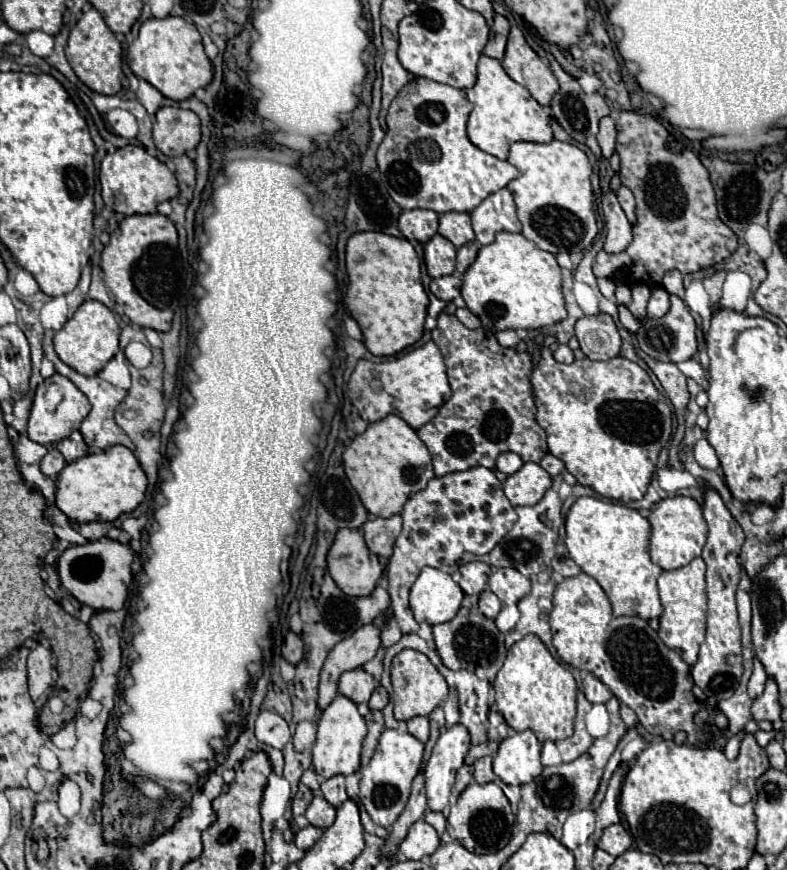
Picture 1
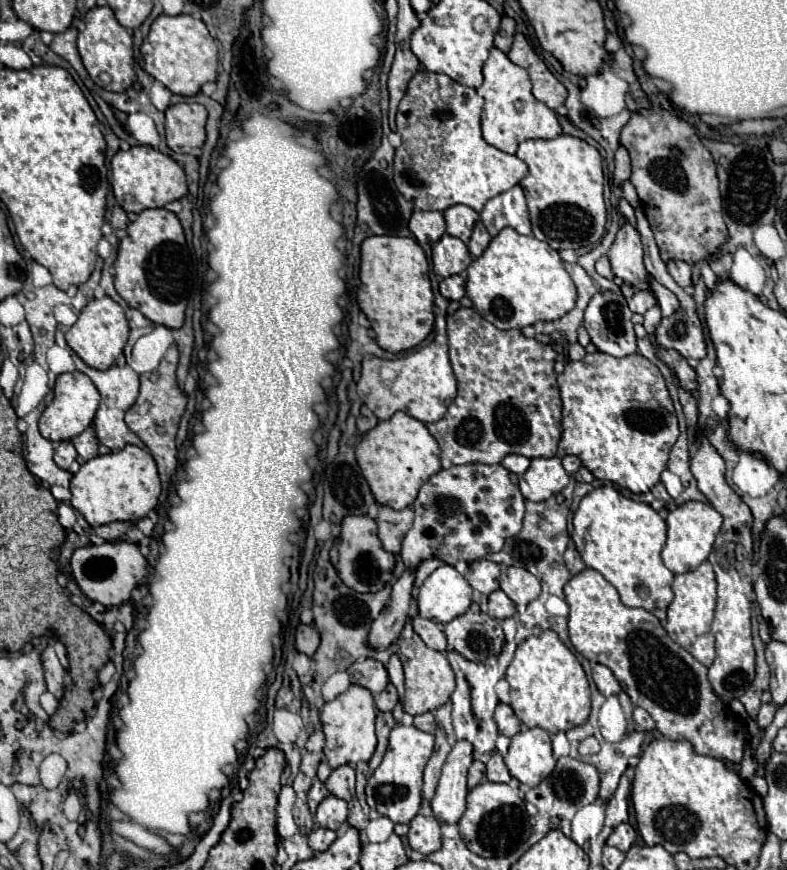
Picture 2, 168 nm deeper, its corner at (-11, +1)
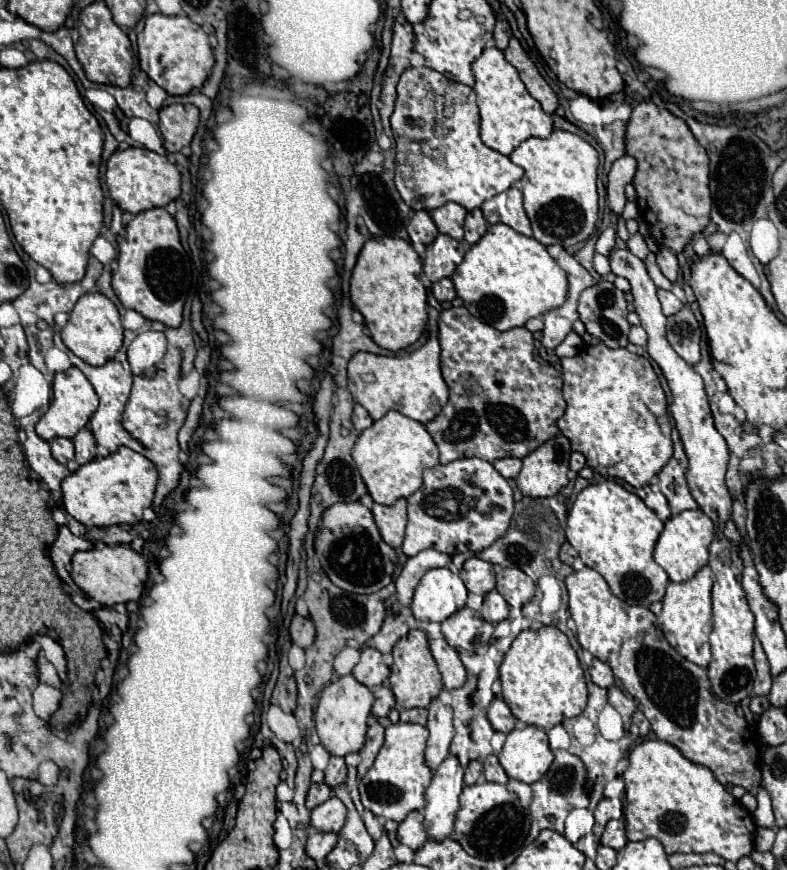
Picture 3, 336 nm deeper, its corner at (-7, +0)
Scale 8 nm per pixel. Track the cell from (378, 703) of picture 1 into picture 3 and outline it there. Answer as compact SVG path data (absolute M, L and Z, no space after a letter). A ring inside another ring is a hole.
M380 688L378 692L376 692L376 702L374 702L374 706L372 706L372 714L374 716L378 716L378 718L384 718L384 716L388 716L388 712L394 708L394 694L392 694L392 690L390 688Z

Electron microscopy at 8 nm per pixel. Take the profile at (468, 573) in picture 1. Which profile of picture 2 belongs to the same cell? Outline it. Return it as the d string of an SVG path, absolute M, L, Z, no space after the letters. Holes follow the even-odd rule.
M480 559L480 561L470 563L466 579L476 591L488 595L488 593L492 593L500 587L498 585L498 575L500 575L500 567L496 563L492 563L488 559Z

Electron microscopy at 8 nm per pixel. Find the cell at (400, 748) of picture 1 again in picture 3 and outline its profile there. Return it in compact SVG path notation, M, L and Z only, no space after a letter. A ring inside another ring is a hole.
M390 724L386 728L386 740L380 748L374 766L360 780L360 798L364 808L386 820L402 822L412 810L424 808L424 790L432 780L432 770L426 766L424 748L428 740L426 726L420 724Z

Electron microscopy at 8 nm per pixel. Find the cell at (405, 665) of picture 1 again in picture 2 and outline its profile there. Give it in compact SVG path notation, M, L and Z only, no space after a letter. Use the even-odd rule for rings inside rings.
M406 625L404 635L400 635L398 639L398 647L400 647L398 657L404 665L404 683L406 683L406 695L404 695L402 705L406 713L420 715L426 711L436 711L450 699L454 691L454 673L444 653L426 647L424 641L416 633L408 637L408 631L410 631L410 625Z

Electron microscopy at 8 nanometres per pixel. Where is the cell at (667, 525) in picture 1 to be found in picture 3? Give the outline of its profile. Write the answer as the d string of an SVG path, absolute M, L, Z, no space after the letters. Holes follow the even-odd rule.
M702 510L680 512L666 520L664 530L656 542L654 560L666 570L672 582L684 582L708 564L708 548L712 538L714 538L714 524Z

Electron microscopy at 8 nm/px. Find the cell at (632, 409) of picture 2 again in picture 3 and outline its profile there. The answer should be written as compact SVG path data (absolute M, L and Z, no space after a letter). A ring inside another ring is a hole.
M598 342L596 346L582 348L572 358L562 358L562 374L566 412L558 420L558 428L566 438L570 438L572 450L582 452L588 466L604 478L620 478L634 488L648 486L672 456L666 396L652 364L644 356L632 354L626 348L608 348L604 342Z

